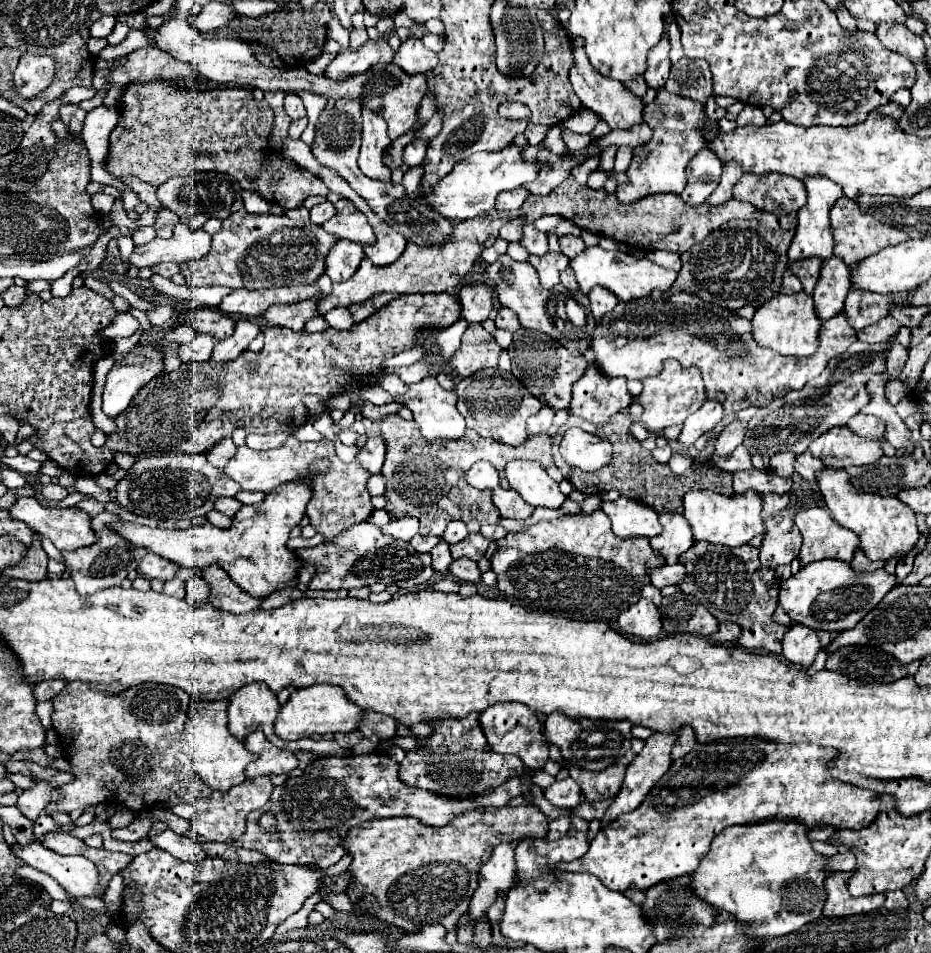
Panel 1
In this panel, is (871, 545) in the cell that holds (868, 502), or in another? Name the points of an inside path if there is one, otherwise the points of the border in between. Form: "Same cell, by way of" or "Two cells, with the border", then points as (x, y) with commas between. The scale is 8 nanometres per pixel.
Same cell, by way of (874, 522)

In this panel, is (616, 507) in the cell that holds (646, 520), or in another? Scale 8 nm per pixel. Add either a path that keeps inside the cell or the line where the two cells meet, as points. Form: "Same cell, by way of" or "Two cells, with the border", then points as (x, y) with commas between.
Same cell, by way of (631, 515)

